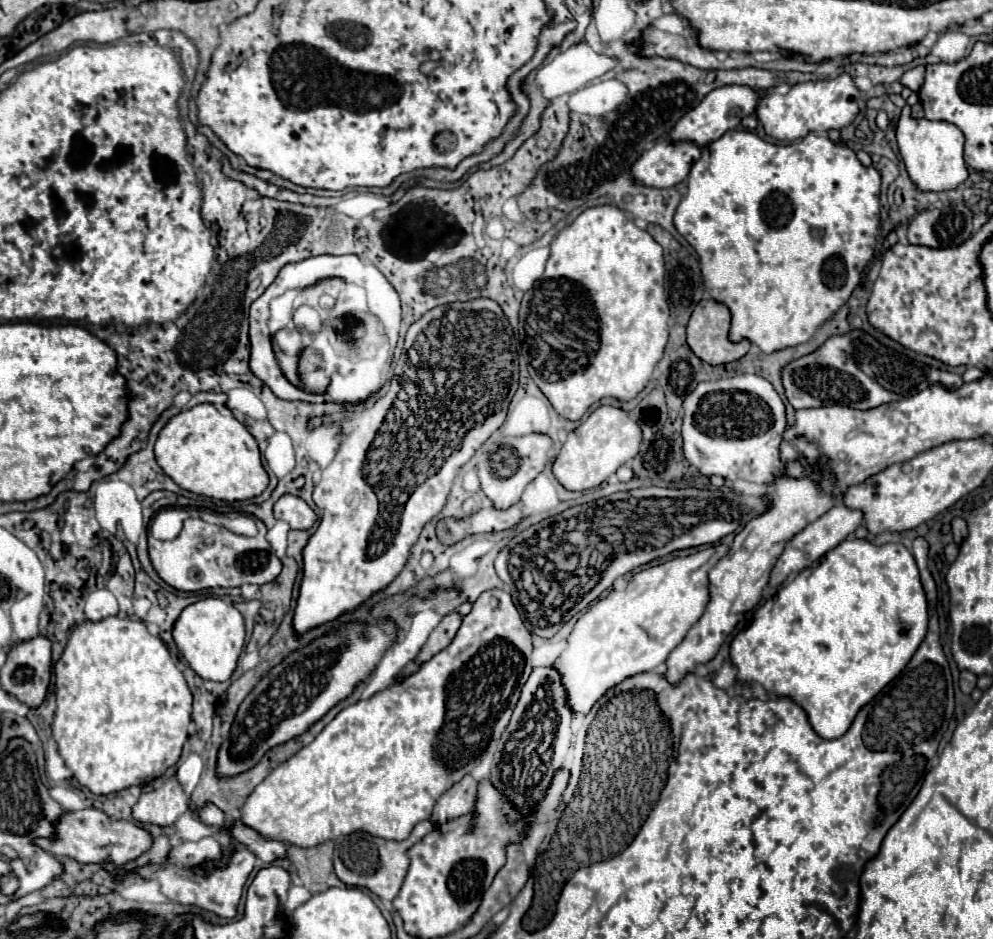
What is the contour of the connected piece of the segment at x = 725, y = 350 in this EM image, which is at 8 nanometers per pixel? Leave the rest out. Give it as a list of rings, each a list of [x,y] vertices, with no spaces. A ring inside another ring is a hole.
[[[713,299],[699,301],[689,319],[689,325],[687,325],[687,343],[689,343],[691,351],[709,365],[725,365],[725,363],[733,363],[733,361],[741,359],[749,351],[751,343],[747,339],[741,343],[731,343],[729,325],[731,325],[731,313],[723,303],[717,303]]]

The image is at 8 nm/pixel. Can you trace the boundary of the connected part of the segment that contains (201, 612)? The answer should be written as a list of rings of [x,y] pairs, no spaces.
[[[209,597],[183,609],[173,627],[173,639],[199,677],[223,683],[229,681],[237,669],[237,659],[245,645],[245,621],[233,605],[225,603],[223,599]]]

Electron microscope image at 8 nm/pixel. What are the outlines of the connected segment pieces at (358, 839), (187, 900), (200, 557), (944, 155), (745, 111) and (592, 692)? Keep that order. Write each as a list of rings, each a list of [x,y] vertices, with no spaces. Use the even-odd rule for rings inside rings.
[[[421,821],[419,825],[415,825],[415,829],[405,841],[387,841],[367,833],[353,833],[349,837],[343,837],[335,847],[335,873],[349,887],[365,887],[371,893],[375,893],[379,899],[393,901],[409,869],[409,859],[405,855],[407,849],[413,843],[421,841],[431,829],[433,829],[431,821]]]
[[[205,837],[201,841],[195,841],[195,843],[187,841],[179,847],[173,847],[171,853],[169,853],[167,869],[163,869],[163,867],[143,867],[137,873],[147,877],[147,879],[159,879],[161,891],[171,901],[211,911],[221,919],[233,919],[237,915],[237,907],[239,907],[239,901],[241,901],[241,891],[245,887],[245,881],[249,879],[249,875],[255,867],[255,855],[247,847],[241,847],[233,853],[233,857],[231,857],[231,861],[225,869],[215,869],[207,877],[199,877],[199,875],[193,873],[193,867],[197,863],[203,863],[207,859],[217,859],[217,857],[221,857],[221,843],[213,837]]]
[[[187,519],[183,525],[183,531],[177,539],[173,541],[159,541],[149,533],[149,557],[151,563],[157,571],[157,575],[171,587],[175,587],[177,591],[185,591],[185,593],[193,593],[193,591],[203,591],[203,589],[213,589],[213,587],[241,587],[245,583],[255,583],[255,585],[265,585],[277,579],[277,575],[281,573],[281,561],[275,555],[275,551],[269,547],[265,535],[267,529],[261,521],[257,521],[259,533],[257,537],[241,537],[231,533],[229,529],[221,527],[221,525],[211,525],[205,523],[201,519]]]
[[[903,107],[901,119],[897,123],[897,145],[905,169],[911,181],[921,191],[951,191],[969,179],[967,163],[963,159],[963,133],[945,121],[929,121],[929,119],[911,119],[909,107]]]
[[[725,85],[721,89],[711,91],[695,109],[691,109],[687,115],[683,115],[675,129],[669,133],[669,137],[673,141],[693,141],[701,147],[717,141],[721,135],[725,135],[725,131],[731,131],[739,125],[739,121],[747,115],[753,115],[757,111],[759,101],[763,99],[765,91],[759,89],[751,89],[745,85]]]
[[[713,545],[695,555],[679,557],[667,561],[659,567],[645,569],[637,573],[625,591],[611,591],[609,597],[595,603],[583,617],[577,619],[571,635],[567,637],[567,649],[555,661],[555,669],[561,675],[561,685],[565,687],[567,707],[577,715],[587,715],[593,705],[615,685],[623,683],[627,677],[633,677],[643,671],[655,671],[659,665],[665,663],[667,655],[683,641],[687,631],[699,621],[707,601],[707,571],[729,553],[727,545]]]

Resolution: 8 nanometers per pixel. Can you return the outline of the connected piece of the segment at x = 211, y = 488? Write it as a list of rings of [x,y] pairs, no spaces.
[[[203,403],[175,415],[159,433],[155,457],[161,469],[181,487],[197,495],[221,501],[245,501],[259,497],[269,475],[261,461],[261,451],[253,435],[231,413]]]

